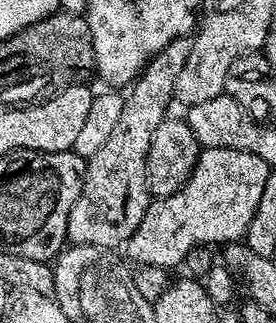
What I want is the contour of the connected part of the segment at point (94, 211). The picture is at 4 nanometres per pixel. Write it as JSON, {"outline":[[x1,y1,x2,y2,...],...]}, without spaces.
{"outline":[[190,35,178,36,165,50,148,62,130,85,123,101,121,119,105,146,89,157,83,174,83,194,77,198,67,223,67,238,72,245,88,244,118,249,141,226,141,218,153,197,147,190,147,155,153,134,168,119,167,107,175,100,175,87,181,69,193,50]]}

